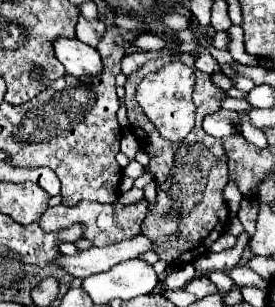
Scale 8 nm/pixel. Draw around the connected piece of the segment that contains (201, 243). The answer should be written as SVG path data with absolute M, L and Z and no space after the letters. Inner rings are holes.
M171 57L153 59L153 61L147 61L143 67L139 67L135 73L127 75L123 101L127 107L127 117L129 117L131 129L137 137L139 145L149 153L151 161L149 161L147 171L153 173L155 183L157 183L157 199L153 203L149 203L149 215L145 217L145 221L141 225L141 235L147 235L149 241L165 241L165 237L171 237L173 233L181 233L183 241L173 241L173 245L157 245L157 249L153 249L157 253L159 261L167 261L171 265L181 265L181 263L189 263L189 261L197 259L199 255L203 255L205 251L209 251L209 247L225 233L225 227L229 221L229 211L223 201L223 187L229 181L225 149L219 139L207 135L201 129L203 117L221 109L225 91L217 89L211 83L207 73L195 71L195 85L197 85L195 127L191 129L191 133L187 135L187 139L183 143L171 143L171 141L161 139L155 125L141 111L141 107L135 99L135 89L147 73L161 69L169 61L171 61ZM165 215L171 215L175 219L173 221L175 225L167 225Z

